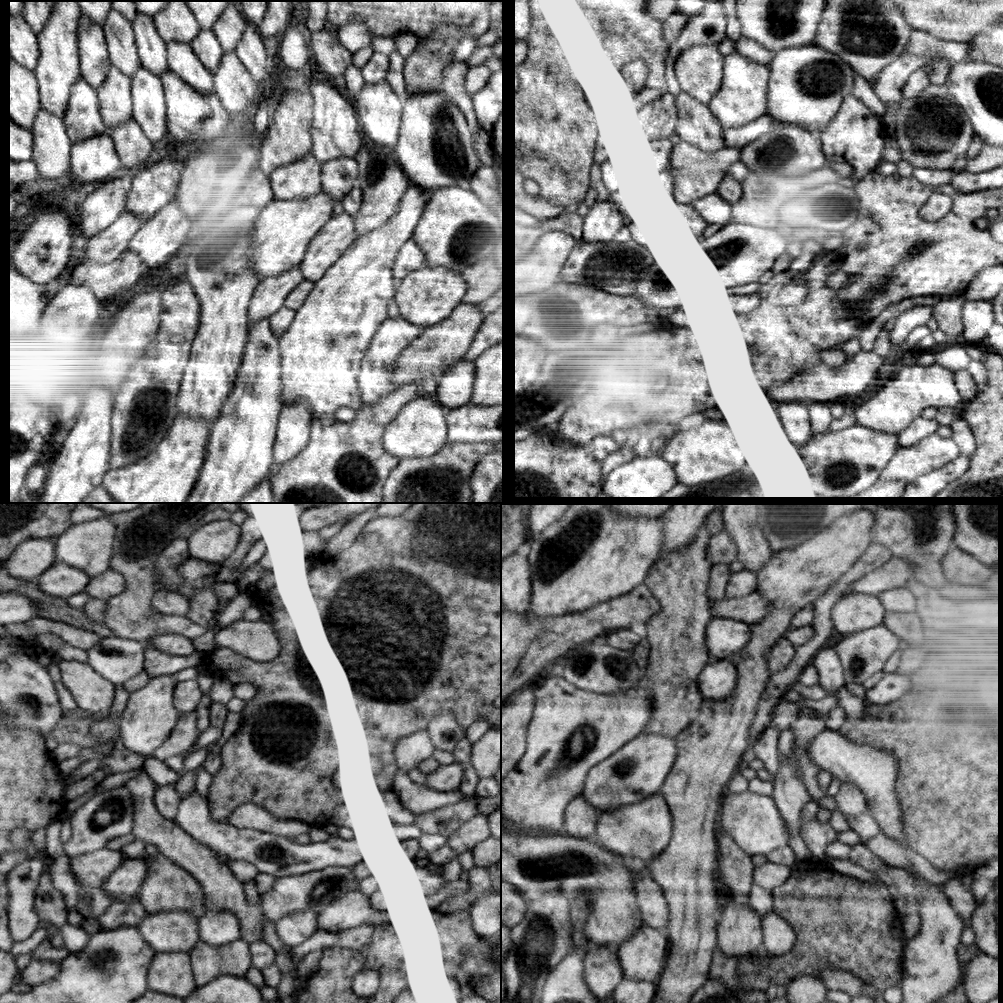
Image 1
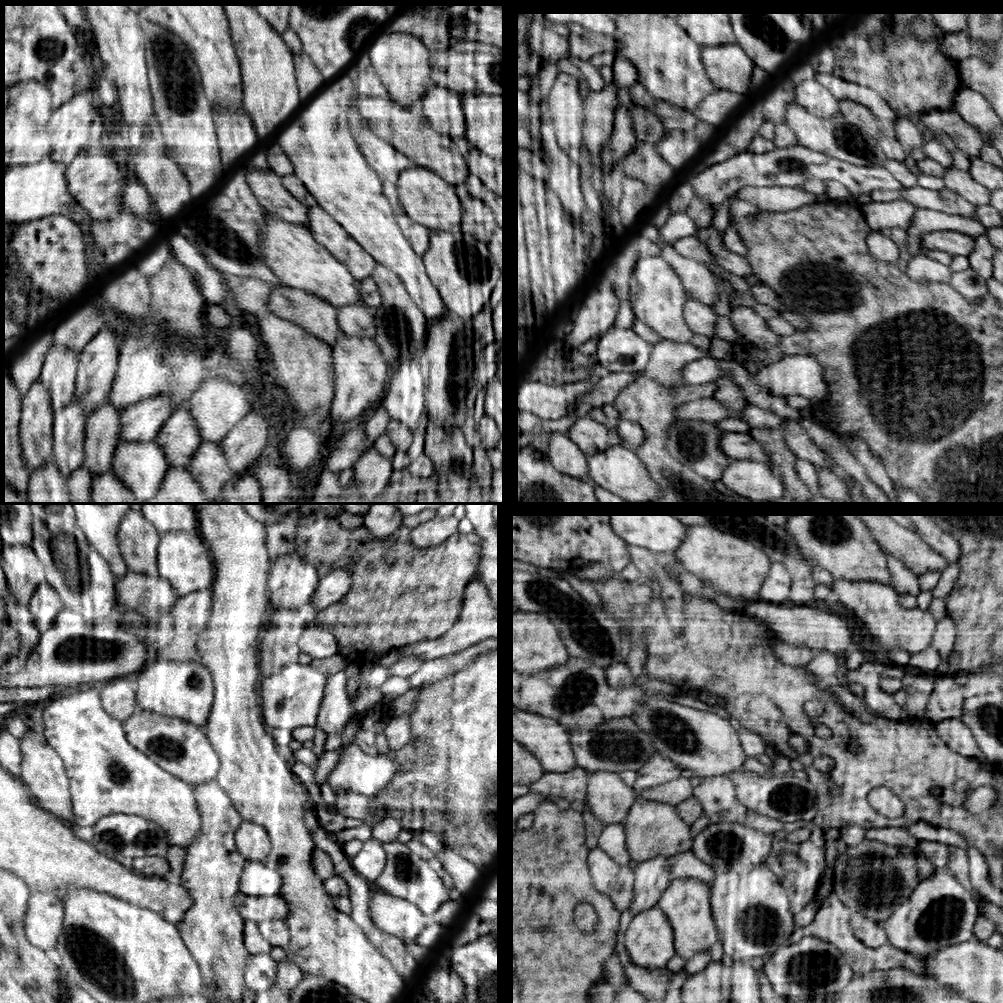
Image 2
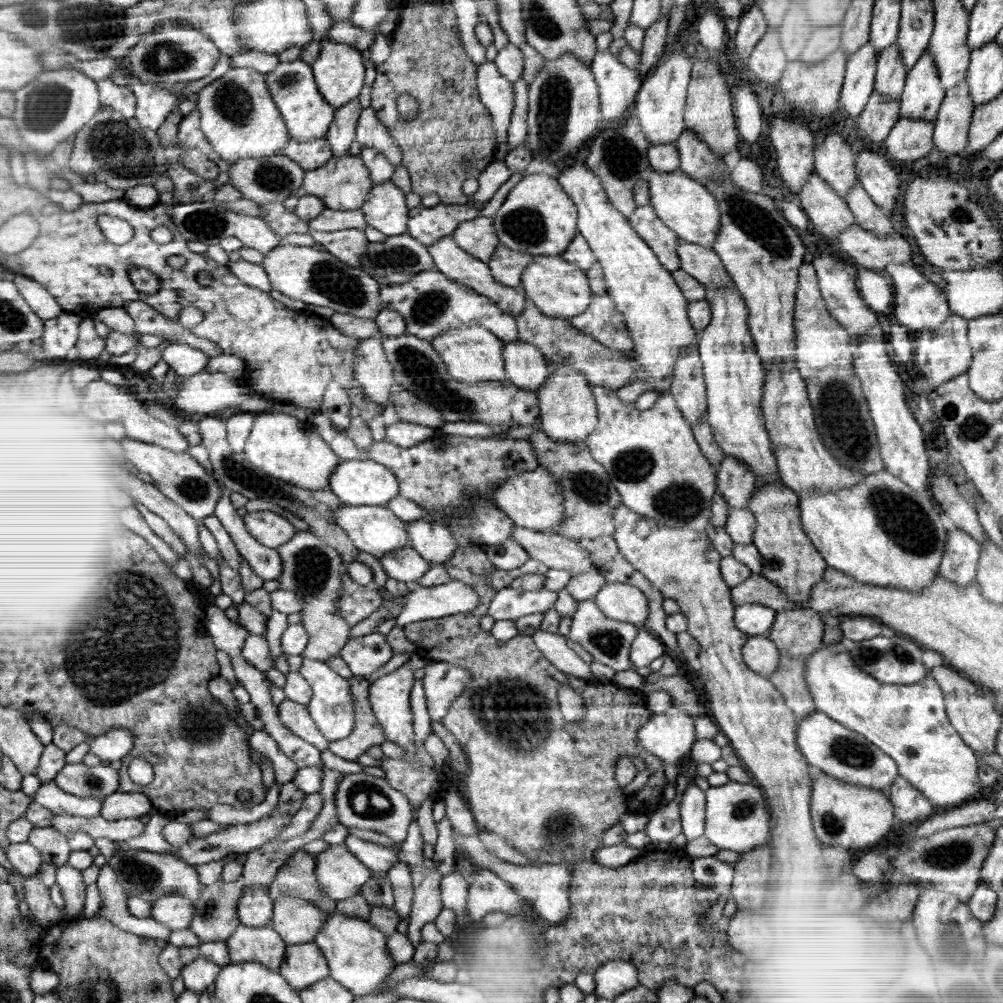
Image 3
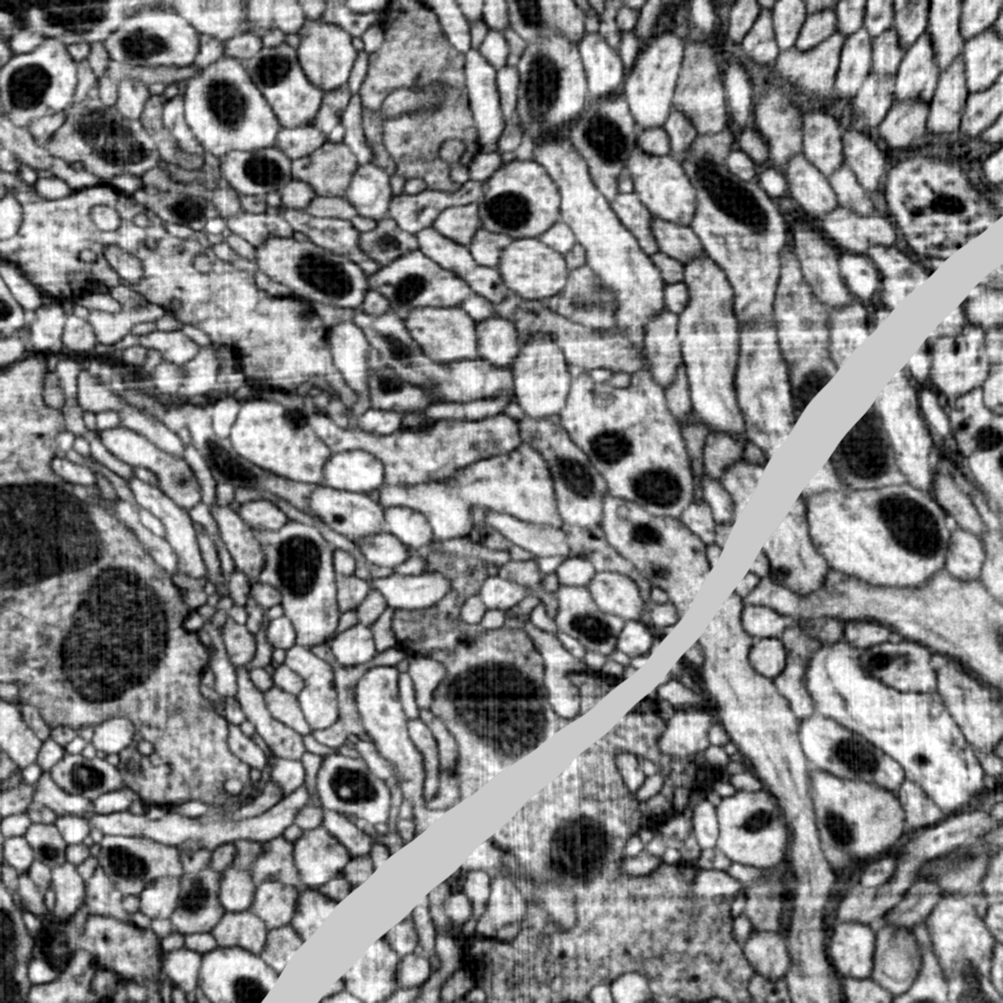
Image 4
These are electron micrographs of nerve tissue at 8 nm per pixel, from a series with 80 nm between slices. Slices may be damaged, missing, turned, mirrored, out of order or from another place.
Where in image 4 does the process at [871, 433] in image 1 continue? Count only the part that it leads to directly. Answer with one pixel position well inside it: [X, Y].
[176, 477]

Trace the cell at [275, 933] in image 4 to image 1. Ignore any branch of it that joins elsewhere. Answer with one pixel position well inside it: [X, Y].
[169, 974]

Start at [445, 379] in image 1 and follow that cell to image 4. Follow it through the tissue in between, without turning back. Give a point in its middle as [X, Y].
[498, 342]

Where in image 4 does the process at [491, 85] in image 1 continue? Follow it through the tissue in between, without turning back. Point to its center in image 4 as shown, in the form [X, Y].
[485, 104]

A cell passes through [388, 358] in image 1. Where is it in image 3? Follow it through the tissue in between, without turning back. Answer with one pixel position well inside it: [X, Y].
[603, 322]

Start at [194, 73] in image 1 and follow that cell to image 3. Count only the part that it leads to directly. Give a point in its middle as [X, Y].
[824, 41]

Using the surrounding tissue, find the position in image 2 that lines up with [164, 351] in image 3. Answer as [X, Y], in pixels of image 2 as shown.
[845, 675]

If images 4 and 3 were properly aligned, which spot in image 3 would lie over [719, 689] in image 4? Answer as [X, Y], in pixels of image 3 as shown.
[712, 682]

